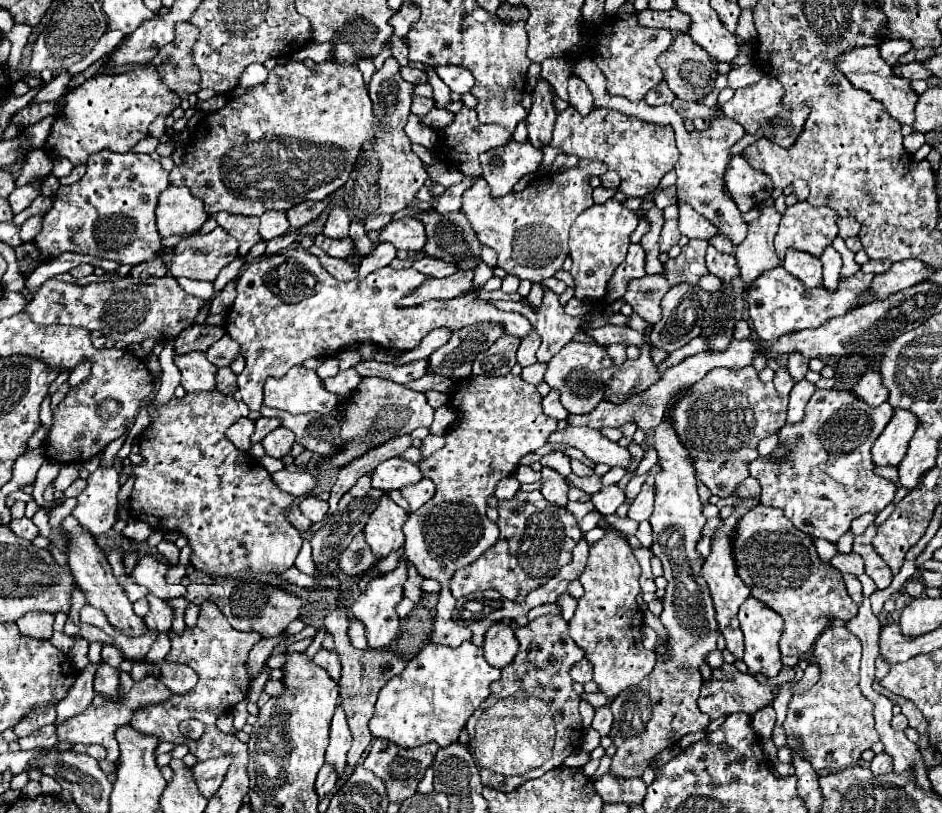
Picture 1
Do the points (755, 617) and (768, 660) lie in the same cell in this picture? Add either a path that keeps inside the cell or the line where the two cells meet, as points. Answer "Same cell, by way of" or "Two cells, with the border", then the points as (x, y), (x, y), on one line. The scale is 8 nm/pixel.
Same cell, by way of (762, 637)

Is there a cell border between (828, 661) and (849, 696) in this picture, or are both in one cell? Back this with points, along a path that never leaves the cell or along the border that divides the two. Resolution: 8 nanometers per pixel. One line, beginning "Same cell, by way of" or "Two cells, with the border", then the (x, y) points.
Same cell, by way of (838, 679)

